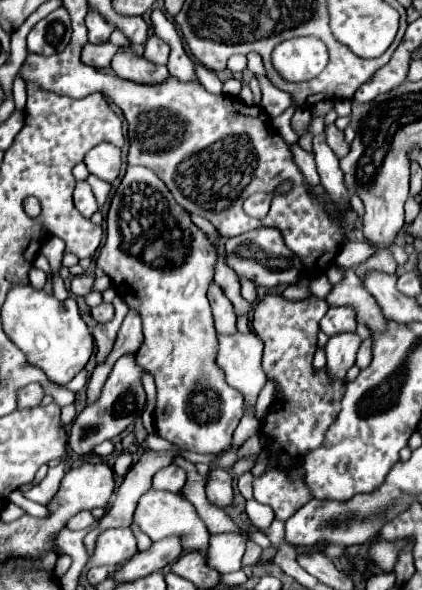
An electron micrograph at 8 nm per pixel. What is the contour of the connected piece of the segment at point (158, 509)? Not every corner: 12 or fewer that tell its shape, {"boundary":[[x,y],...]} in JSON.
{"boundary":[[149,489],[133,521],[151,541],[179,535],[207,551],[209,531],[177,493]]}

